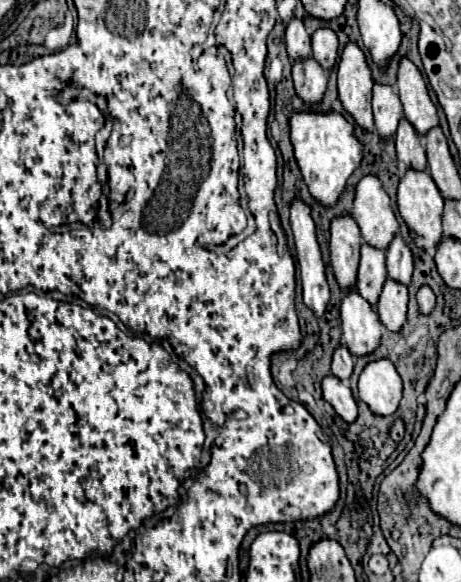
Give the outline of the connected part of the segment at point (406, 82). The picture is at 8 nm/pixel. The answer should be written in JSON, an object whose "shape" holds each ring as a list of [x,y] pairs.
{"shape":[[[403,56],[399,60],[397,90],[401,96],[405,118],[415,126],[415,130],[419,134],[425,134],[429,128],[439,124],[437,108],[429,98],[425,80],[423,80],[419,68],[407,56]]]}

